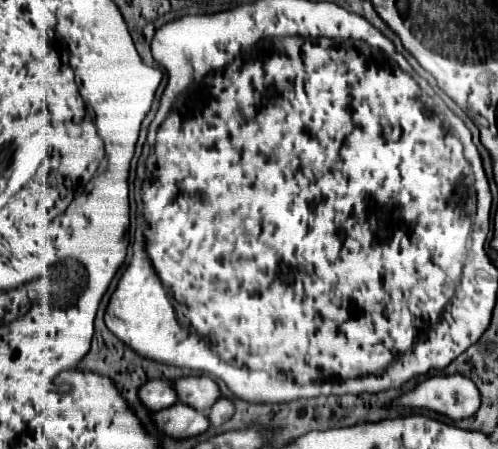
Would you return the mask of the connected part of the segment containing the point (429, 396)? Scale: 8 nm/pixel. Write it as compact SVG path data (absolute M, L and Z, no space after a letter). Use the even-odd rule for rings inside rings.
M461 374L453 376L433 376L415 386L415 390L403 394L395 400L401 406L429 408L449 416L451 420L469 418L477 412L481 402L479 390Z

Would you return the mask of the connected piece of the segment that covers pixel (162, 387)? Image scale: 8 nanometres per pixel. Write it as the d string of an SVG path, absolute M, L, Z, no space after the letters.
M149 380L139 388L139 400L141 404L151 410L163 410L165 406L171 406L177 398L173 394L173 386L167 380Z

